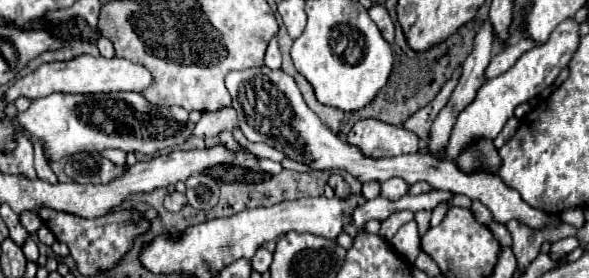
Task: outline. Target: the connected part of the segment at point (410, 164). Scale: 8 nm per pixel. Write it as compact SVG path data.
M255 67L245 71L233 71L227 75L227 89L233 97L233 109L239 115L239 127L245 133L245 137L253 143L267 143L269 147L275 147L285 153L287 159L305 163L313 171L347 171L357 181L387 181L391 177L401 177L405 183L413 185L417 181L427 181L433 189L445 189L453 193L467 195L469 199L479 199L483 205L487 205L495 217L497 223L507 223L509 219L523 221L525 225L533 229L541 229L557 217L551 217L543 211L537 211L529 207L517 191L507 187L497 175L491 173L471 173L465 175L453 161L439 161L431 157L429 153L415 153L415 155L399 155L389 159L373 159L361 153L359 147L349 145L341 137L333 135L327 125L321 123L321 119L307 107L303 101L295 81L291 75L279 71L271 71L267 67Z

